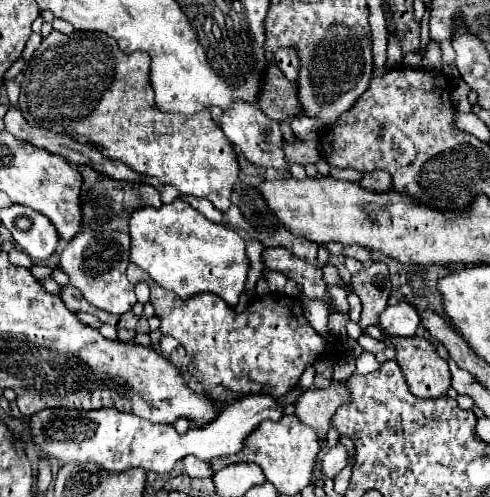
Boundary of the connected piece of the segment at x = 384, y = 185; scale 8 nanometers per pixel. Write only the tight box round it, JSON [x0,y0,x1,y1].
[360,170,392,192]

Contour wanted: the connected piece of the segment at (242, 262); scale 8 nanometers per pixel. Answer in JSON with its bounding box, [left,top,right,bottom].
[130,198,250,308]

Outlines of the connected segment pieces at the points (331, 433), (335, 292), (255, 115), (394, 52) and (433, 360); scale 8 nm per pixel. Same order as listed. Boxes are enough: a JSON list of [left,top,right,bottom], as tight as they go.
[[314,423,339,479],[330,286,350,314],[220,102,288,172],[388,36,402,68],[388,338,450,398]]

